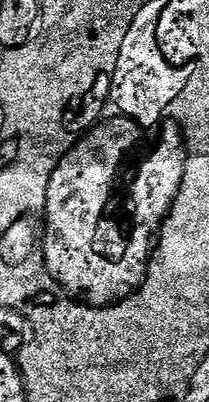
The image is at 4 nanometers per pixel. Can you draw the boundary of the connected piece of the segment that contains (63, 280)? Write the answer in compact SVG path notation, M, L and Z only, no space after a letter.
M125 117L100 122L60 160L49 180L41 262L62 290L88 306L114 306L139 289L147 277L147 264L151 260L159 228L171 211L183 183L187 159L183 129L172 122L162 123L158 127L159 139L150 146L143 139L139 125L136 119Z

